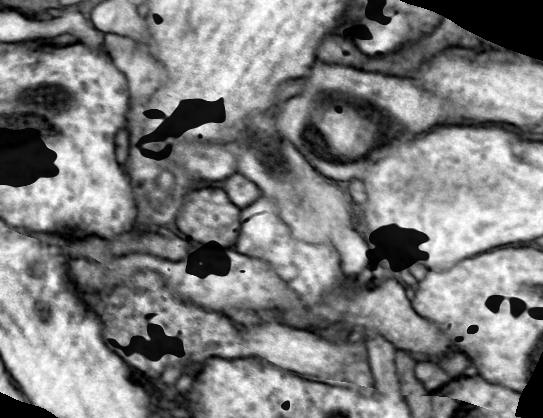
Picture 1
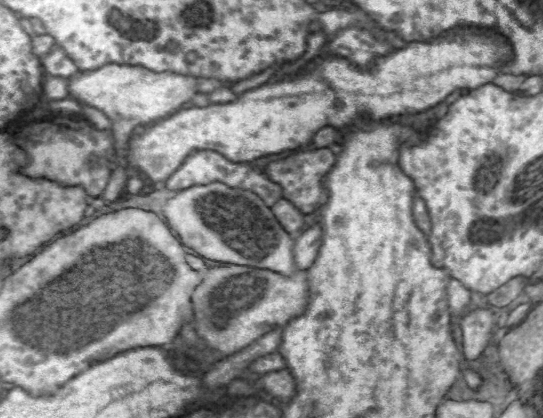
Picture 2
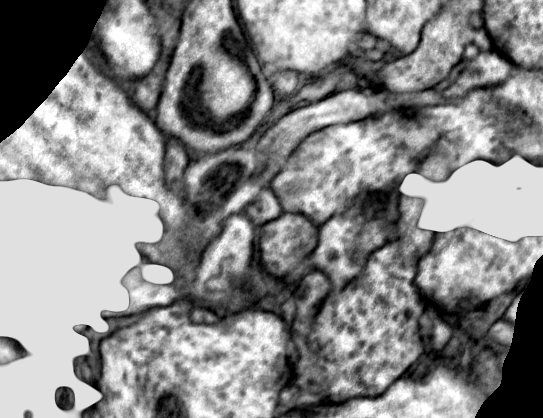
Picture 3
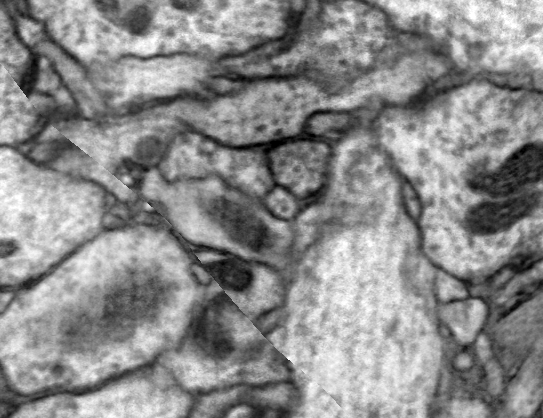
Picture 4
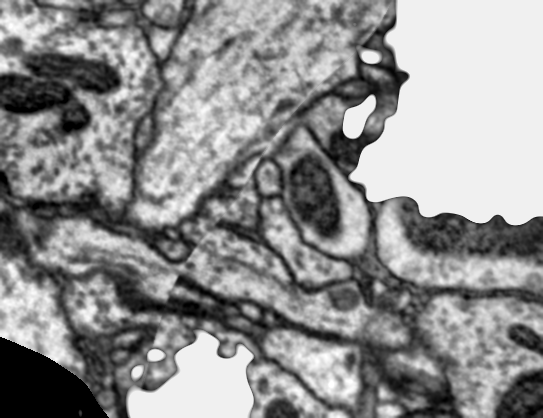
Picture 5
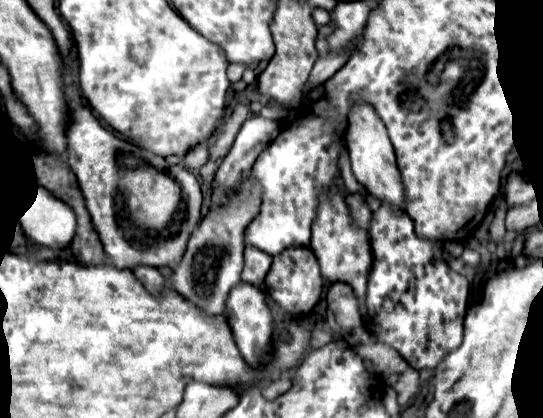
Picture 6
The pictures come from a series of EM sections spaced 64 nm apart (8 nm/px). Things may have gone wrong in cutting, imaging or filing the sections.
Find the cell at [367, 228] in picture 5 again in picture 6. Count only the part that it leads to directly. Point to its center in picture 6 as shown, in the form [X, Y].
[213, 261]

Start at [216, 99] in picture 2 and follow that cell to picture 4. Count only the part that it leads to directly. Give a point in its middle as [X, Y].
[222, 85]

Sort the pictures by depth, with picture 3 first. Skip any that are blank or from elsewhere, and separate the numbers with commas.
3, 6, 1, 4, 5, 2

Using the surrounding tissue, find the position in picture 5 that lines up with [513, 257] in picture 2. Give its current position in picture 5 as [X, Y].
[94, 45]

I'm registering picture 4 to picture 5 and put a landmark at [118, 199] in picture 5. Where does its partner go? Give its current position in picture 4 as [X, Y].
[393, 132]

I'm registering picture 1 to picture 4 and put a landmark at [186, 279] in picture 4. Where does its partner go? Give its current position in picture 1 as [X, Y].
[370, 189]

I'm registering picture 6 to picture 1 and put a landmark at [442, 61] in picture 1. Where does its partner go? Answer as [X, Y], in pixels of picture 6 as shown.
[43, 154]

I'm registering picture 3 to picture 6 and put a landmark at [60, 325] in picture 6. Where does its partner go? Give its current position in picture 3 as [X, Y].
[75, 135]

